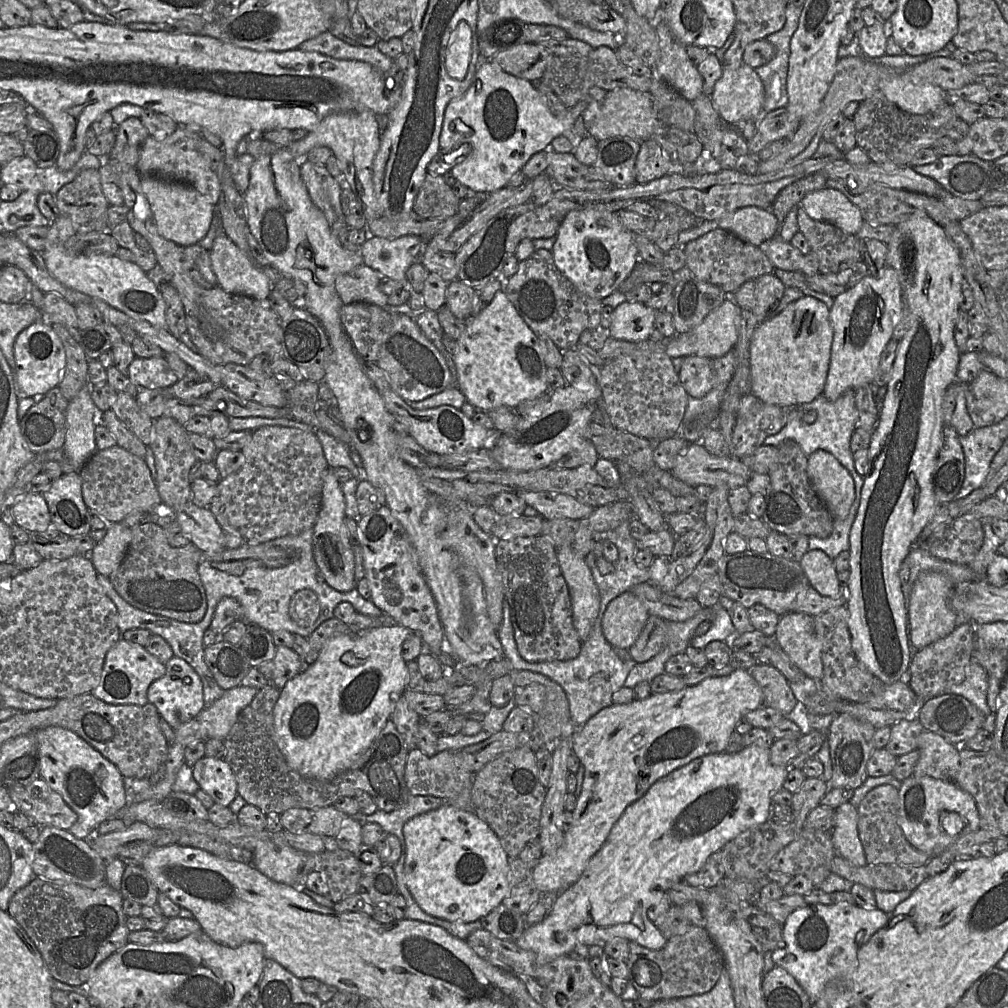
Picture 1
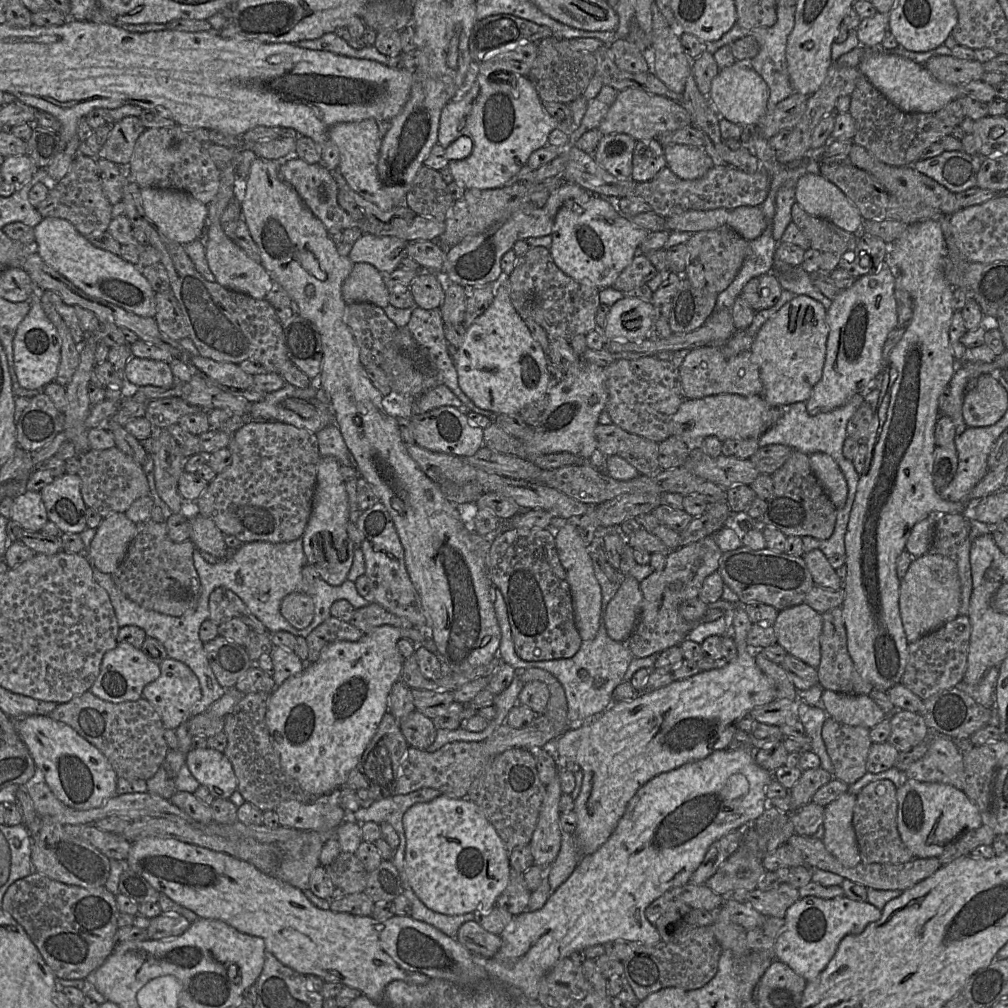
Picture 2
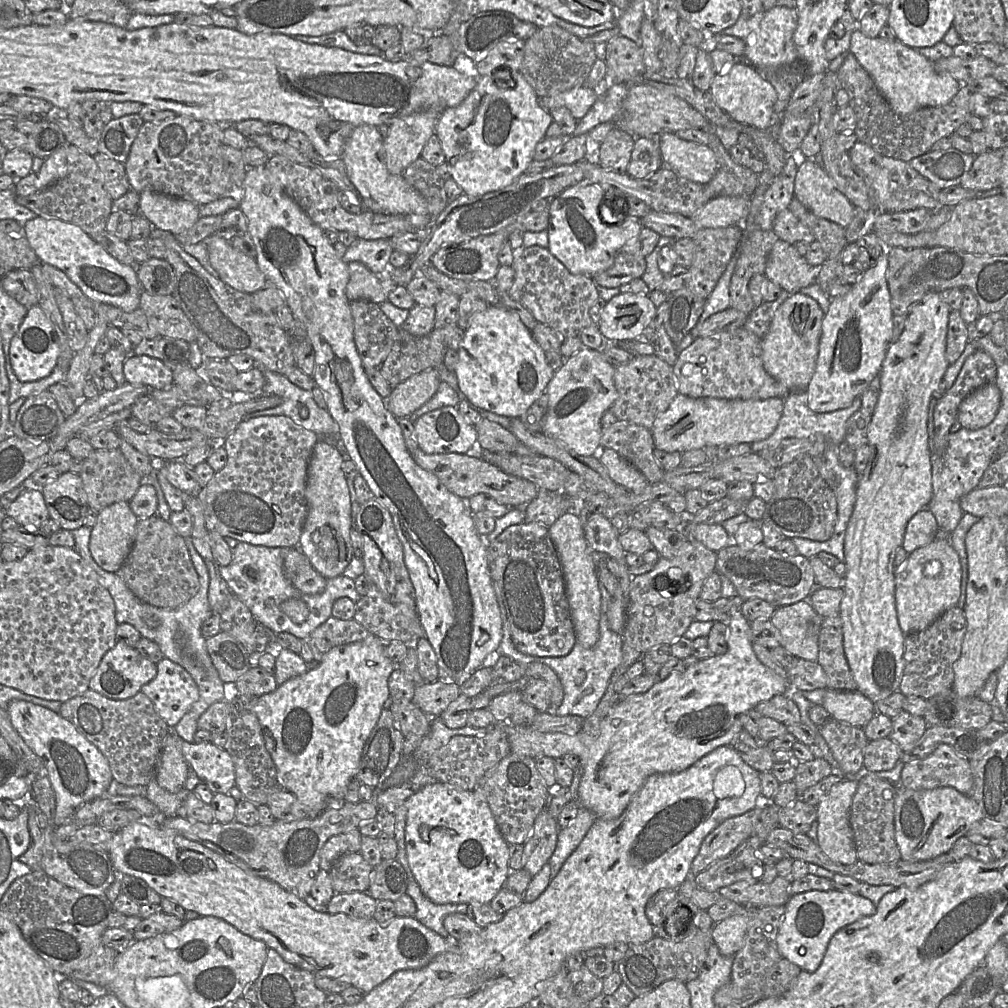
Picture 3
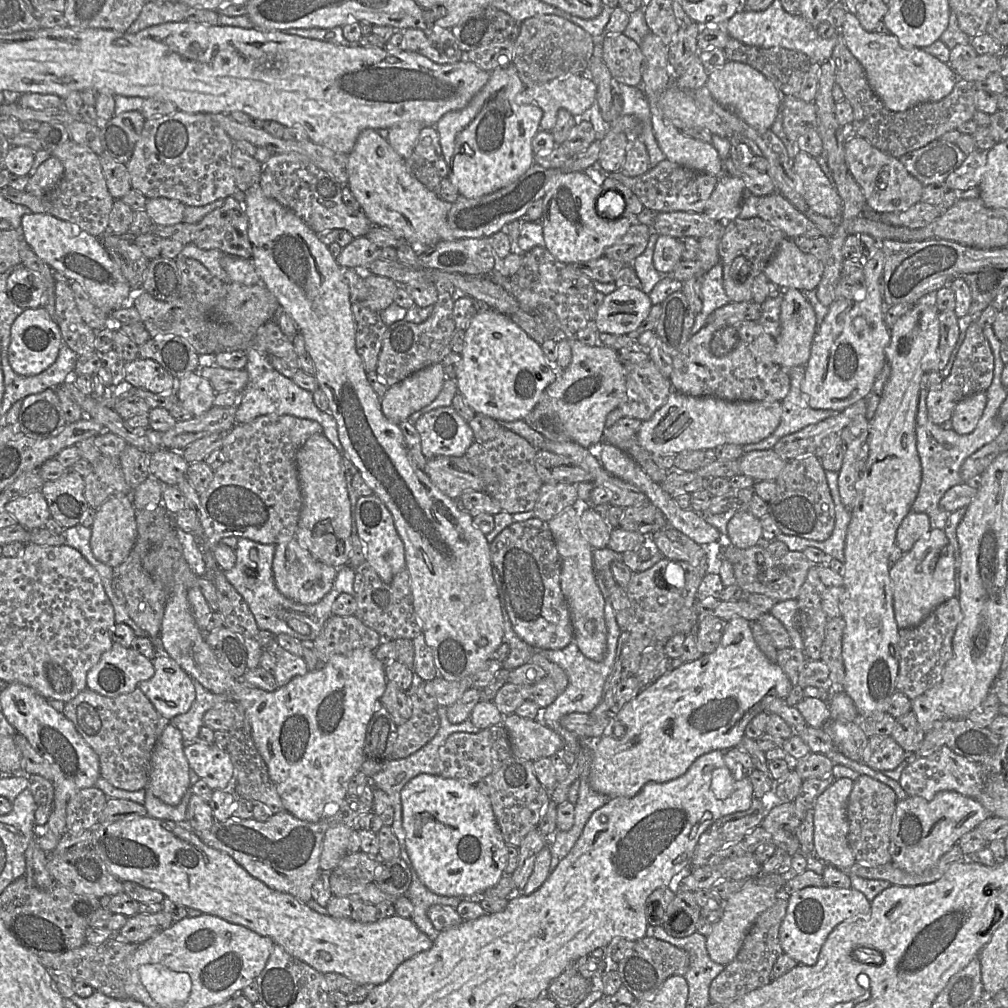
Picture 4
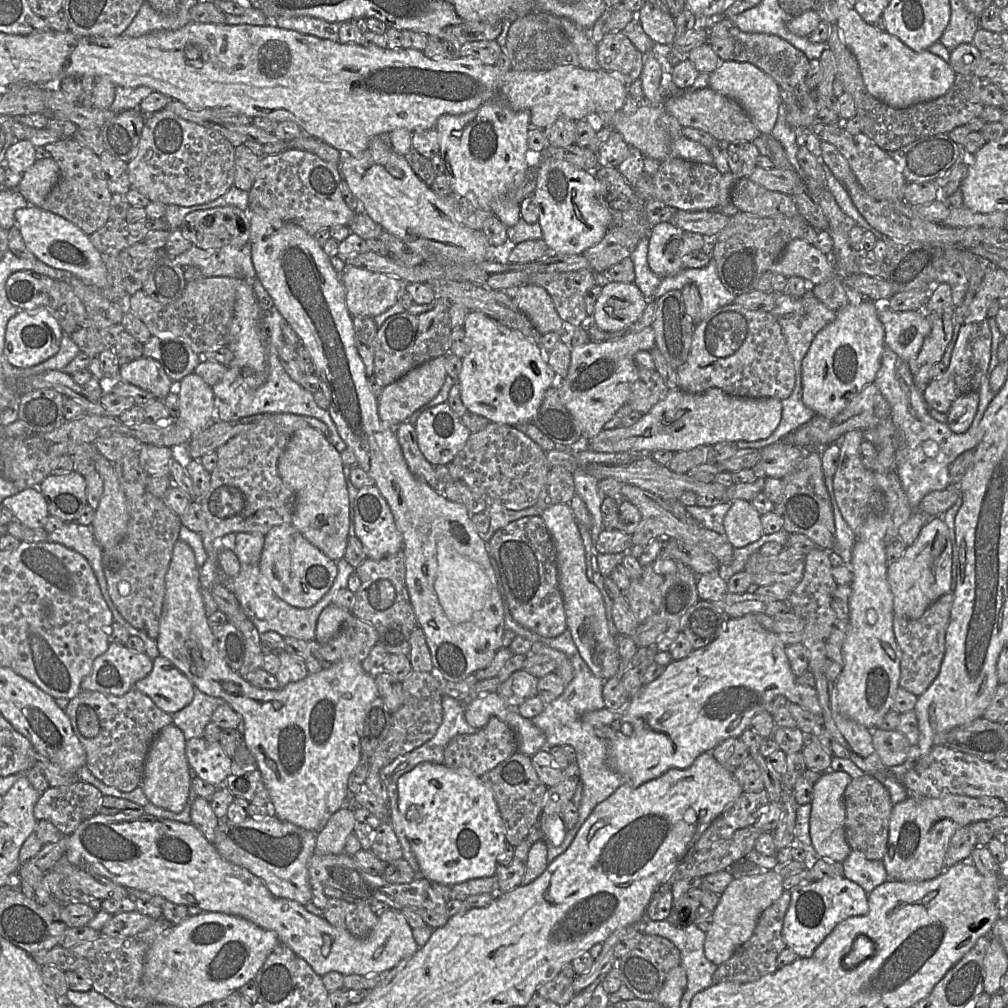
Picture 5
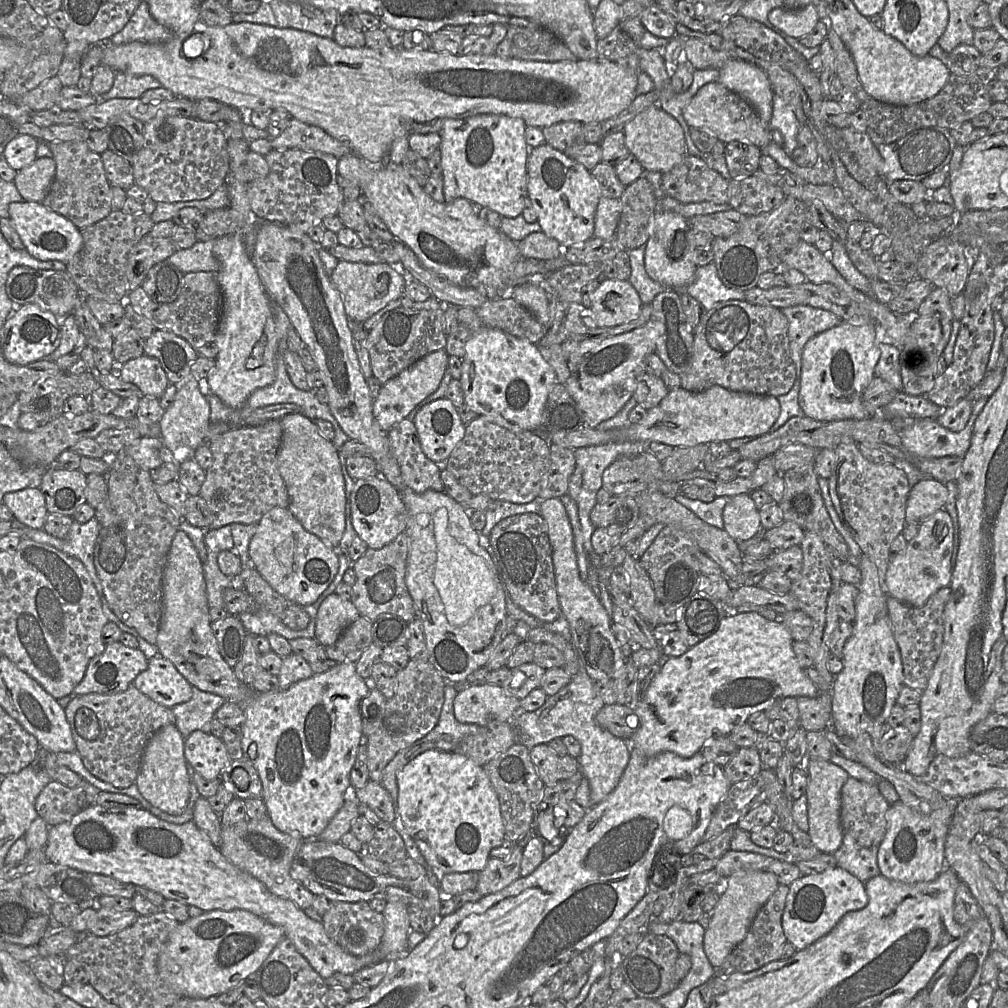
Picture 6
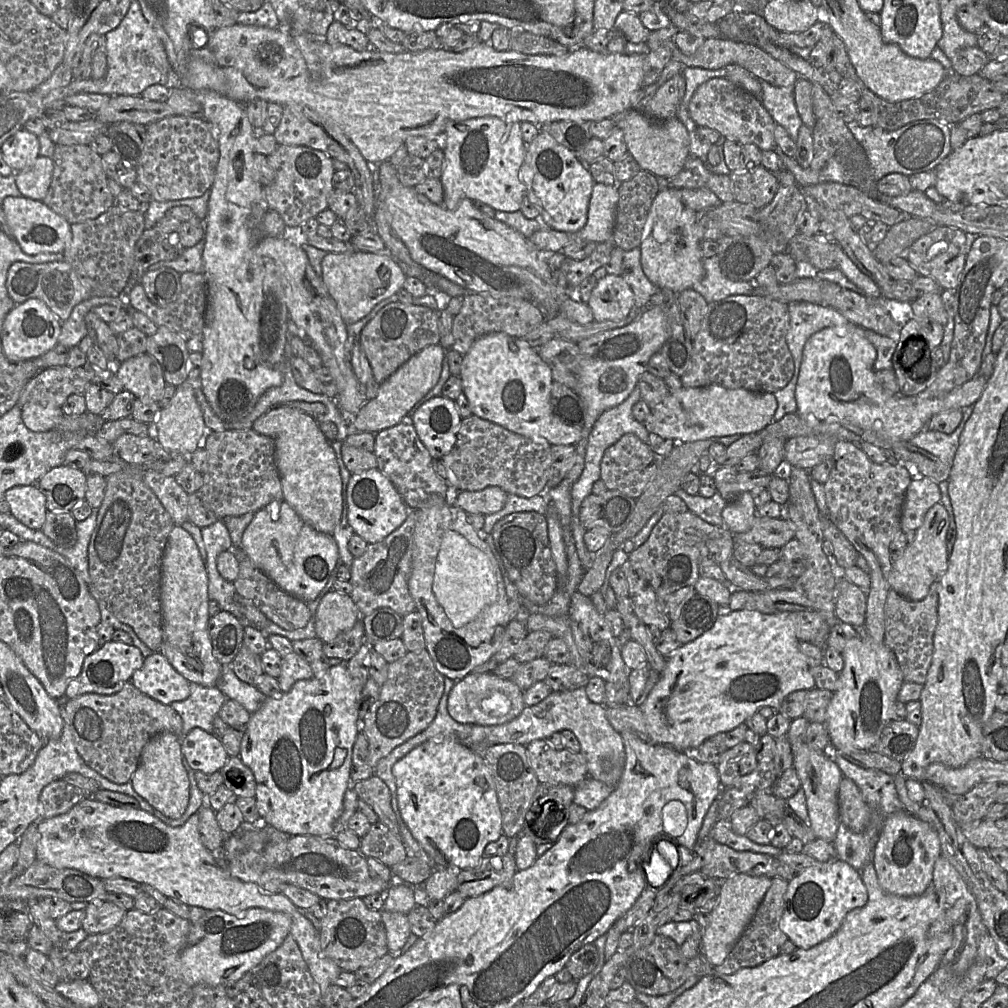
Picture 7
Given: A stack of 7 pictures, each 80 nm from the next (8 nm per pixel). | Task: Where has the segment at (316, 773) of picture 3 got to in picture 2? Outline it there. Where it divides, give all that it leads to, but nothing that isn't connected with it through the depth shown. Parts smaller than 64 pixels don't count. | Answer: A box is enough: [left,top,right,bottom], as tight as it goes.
[265,625,439,796]

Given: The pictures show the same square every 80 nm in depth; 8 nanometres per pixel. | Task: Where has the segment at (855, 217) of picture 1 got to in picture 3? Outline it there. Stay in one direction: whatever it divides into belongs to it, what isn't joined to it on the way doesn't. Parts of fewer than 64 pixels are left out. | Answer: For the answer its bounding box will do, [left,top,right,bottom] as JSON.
[794,158,855,228]

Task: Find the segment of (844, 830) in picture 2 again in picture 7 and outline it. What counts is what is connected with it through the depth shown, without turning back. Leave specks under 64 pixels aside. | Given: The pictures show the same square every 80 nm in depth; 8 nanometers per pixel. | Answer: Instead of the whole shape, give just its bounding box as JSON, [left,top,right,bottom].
[791,742,843,843]

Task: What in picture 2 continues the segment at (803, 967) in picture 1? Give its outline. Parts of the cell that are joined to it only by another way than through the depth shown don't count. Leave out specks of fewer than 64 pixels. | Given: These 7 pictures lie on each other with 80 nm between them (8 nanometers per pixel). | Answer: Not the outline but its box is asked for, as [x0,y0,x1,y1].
[775,896,882,982]

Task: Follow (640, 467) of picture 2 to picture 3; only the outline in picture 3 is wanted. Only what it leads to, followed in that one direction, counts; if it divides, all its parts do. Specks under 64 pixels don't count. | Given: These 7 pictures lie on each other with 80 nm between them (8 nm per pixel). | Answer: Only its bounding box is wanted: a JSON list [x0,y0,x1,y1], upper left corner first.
[600,420,664,483]

